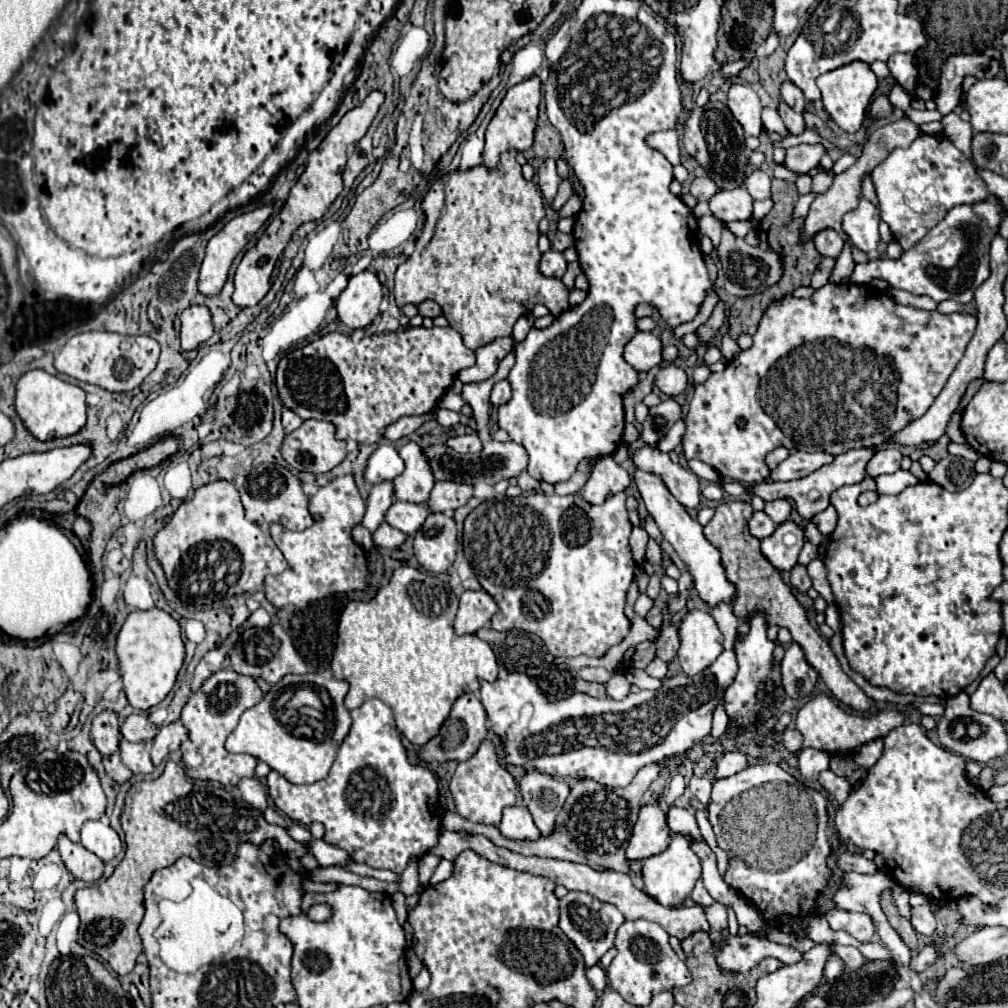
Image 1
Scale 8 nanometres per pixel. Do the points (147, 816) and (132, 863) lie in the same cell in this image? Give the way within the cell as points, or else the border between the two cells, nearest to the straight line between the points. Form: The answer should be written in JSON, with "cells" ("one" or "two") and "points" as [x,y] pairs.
{"cells":"one","points":[[149,834],[130,859]]}

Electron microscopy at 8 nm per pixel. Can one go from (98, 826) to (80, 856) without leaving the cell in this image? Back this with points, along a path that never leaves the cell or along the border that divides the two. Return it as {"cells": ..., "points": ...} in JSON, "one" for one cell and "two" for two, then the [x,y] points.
{"cells":"two","points":[[80,842],[88,851],[92,851],[92,853],[95,853],[102,859],[105,864]]}

